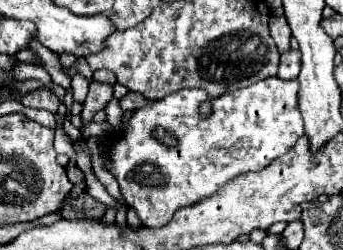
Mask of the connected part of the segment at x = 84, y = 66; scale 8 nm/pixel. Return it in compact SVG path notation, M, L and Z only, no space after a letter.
M79 57L77 59L77 63L75 63L73 67L63 67L63 69L70 77L73 77L75 74L83 75L84 77L87 77L89 80L92 80L93 77L93 71L89 67L84 57Z

